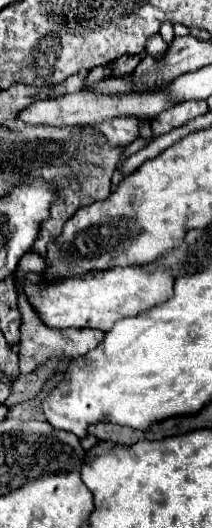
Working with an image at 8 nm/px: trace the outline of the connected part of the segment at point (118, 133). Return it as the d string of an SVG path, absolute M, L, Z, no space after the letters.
M114 118L102 124L96 124L112 146L126 146L138 138L138 118Z

